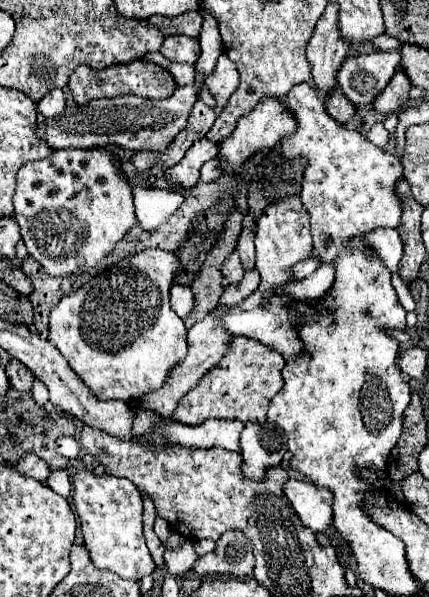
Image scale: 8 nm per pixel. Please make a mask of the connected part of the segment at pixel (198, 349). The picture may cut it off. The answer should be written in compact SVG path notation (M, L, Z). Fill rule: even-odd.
M209 313L203 321L195 323L189 331L187 331L187 343L189 343L189 353L183 361L179 361L171 371L167 381L163 383L161 389L155 389L151 393L145 393L137 405L141 409L151 409L155 413L159 413L161 417L171 417L179 399L183 397L183 393L187 393L187 389L195 387L195 381L199 381L199 377L203 377L203 373L207 373L207 369L211 369L211 365L219 363L219 357L223 357L223 353L227 353L227 345L231 341L231 335L223 329L223 325L219 325L219 321L215 321L215 315Z

